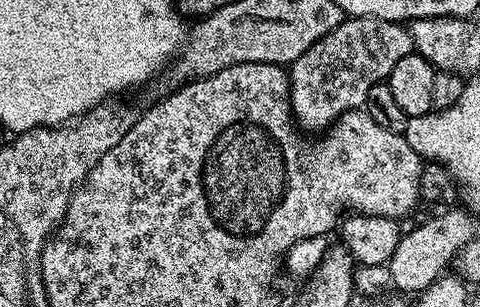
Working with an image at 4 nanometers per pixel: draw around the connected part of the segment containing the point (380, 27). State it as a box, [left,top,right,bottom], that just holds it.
[288,17,413,133]

